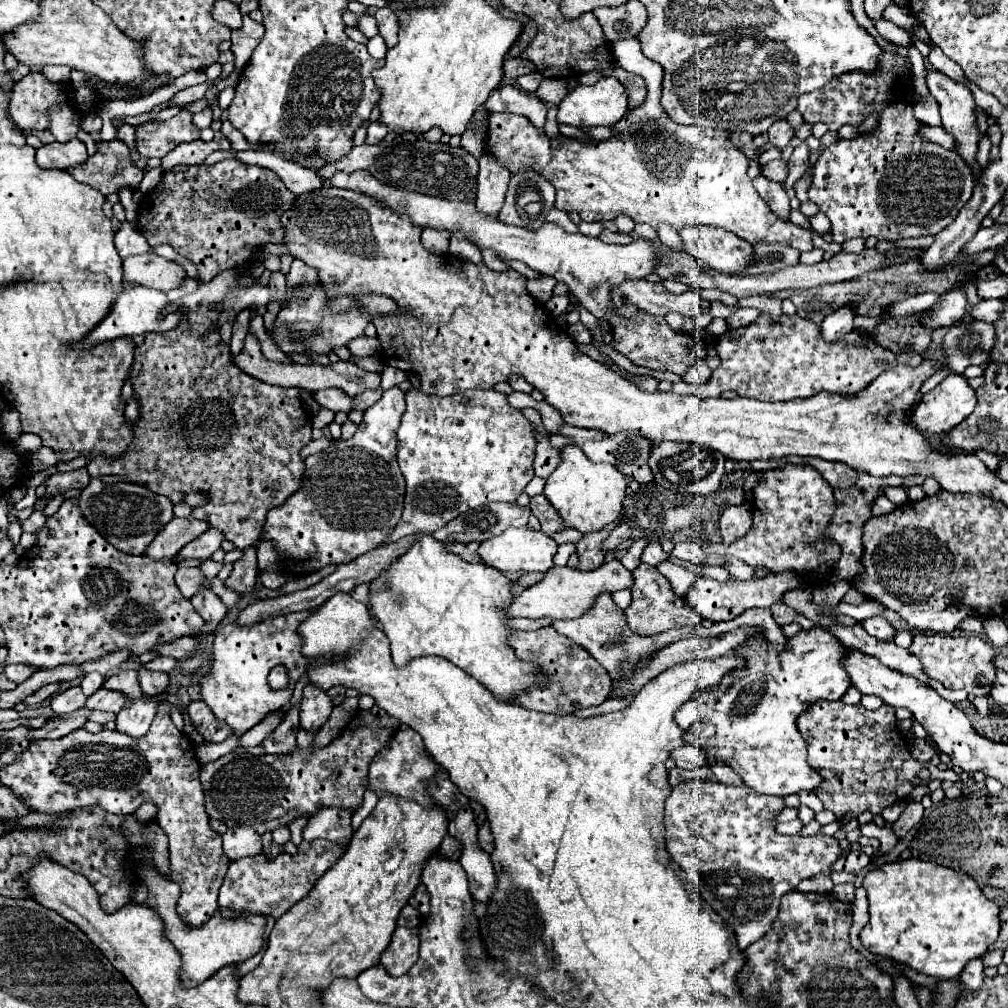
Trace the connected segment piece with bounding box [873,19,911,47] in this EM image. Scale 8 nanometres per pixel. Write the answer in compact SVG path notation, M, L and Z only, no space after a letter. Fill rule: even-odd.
M879 19L879 21L875 21L873 25L875 25L877 33L879 33L881 37L889 39L891 43L895 43L895 45L903 45L903 47L909 47L909 45L911 45L911 37L909 37L903 29L899 29L895 23L891 23L891 21L885 23L883 19Z

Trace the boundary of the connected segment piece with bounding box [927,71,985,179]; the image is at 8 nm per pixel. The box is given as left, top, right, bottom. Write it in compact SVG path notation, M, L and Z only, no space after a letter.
M931 71L927 73L927 87L931 91L931 95L937 99L939 109L941 109L941 121L943 121L943 129L953 135L955 139L955 153L959 153L959 157L963 157L963 161L967 163L967 167L973 171L975 179L979 179L983 175L983 167L977 163L977 151L979 151L979 141L983 139L985 133L981 133L977 129L977 105L973 99L973 93L969 91L967 85L957 83L953 79L949 79L947 75L939 73L939 71Z

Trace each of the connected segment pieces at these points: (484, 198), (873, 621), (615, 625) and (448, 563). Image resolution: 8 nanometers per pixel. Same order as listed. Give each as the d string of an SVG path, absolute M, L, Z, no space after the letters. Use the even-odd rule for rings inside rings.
M489 153L479 159L479 177L477 177L477 199L475 203L483 213L499 213L505 201L505 189L509 183L509 169L499 163L497 157Z
M869 617L869 619L861 621L861 625L863 625L863 629L865 629L869 635L873 635L873 637L877 637L877 639L881 639L881 641L893 641L895 629L893 629L893 625L889 625L883 617Z
M601 593L595 597L593 607L589 607L581 617L577 619L555 619L553 621L553 629L557 633L561 633L563 637L569 637L571 641L575 641L577 645L581 645L585 651L589 651L607 671L611 677L615 677L615 669L619 669L619 657L639 657L639 653L655 653L683 637L693 637L693 635L703 635L707 633L707 629L703 629L701 625L693 625L693 627L681 627L681 629L671 629L667 633L661 635L653 635L653 637L641 637L641 635L633 635L627 627L623 609L619 609L613 599L611 593ZM619 629L627 629L627 633L631 633L631 641L627 641L627 645L615 645L615 633L619 633Z
M419 533L407 553L391 561L369 583L369 609L379 629L391 641L397 665L421 655L439 655L481 681L495 697L511 701L531 683L543 683L535 665L519 661L507 645L507 615L495 609L495 601L511 595L511 581L495 567L469 563L433 539Z

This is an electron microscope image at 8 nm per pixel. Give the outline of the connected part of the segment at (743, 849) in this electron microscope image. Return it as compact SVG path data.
M685 781L671 789L665 801L665 845L671 859L687 873L691 889L699 891L705 903L717 911L727 925L735 929L737 947L743 951L761 939L773 925L781 897L795 889L799 881L817 873L827 873L829 865L841 855L841 847L829 835L817 833L813 837L779 835L767 821L783 809L781 797L767 797L753 789L723 785L719 781Z

